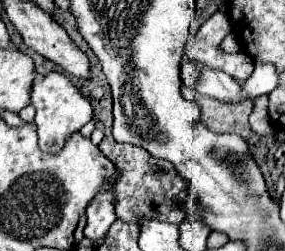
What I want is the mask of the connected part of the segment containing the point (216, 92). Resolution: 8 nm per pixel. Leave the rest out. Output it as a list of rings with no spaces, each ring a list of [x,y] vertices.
[[[202,67],[202,83],[196,83],[194,89],[202,95],[220,99],[220,101],[230,101],[230,103],[240,103],[240,101],[254,101],[252,97],[240,97],[242,85],[236,83],[230,75],[222,71],[214,71],[210,67]]]

